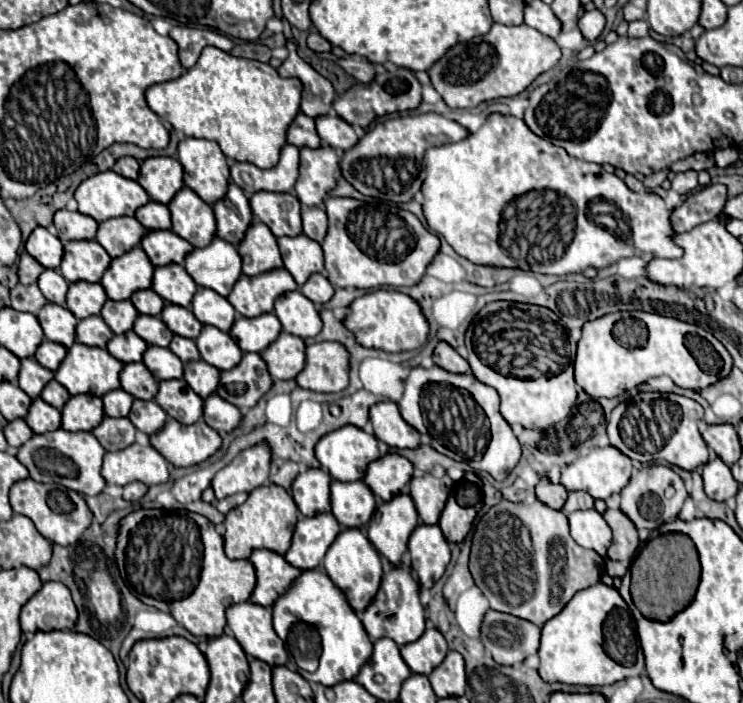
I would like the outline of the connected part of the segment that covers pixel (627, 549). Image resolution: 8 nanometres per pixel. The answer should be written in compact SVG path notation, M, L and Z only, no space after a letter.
M607 509L603 517L613 531L613 541L607 549L607 557L613 561L621 561L623 565L629 565L639 547L639 535L633 521L621 509Z

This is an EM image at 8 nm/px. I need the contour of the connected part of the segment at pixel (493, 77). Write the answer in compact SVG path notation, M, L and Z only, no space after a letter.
M493 23L491 31L483 37L453 45L435 65L427 69L433 87L451 109L475 107L481 101L497 97L513 97L525 91L537 75L557 65L561 51L557 43L529 25L499 25Z

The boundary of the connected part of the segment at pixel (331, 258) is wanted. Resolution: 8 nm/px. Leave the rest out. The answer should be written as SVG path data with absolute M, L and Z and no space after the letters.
M327 197L325 211L329 217L329 229L321 247L325 253L327 279L335 287L373 289L373 287L415 285L419 283L427 265L439 251L439 237L427 231L413 213L399 209L393 203L365 203L365 201L347 199L347 197Z

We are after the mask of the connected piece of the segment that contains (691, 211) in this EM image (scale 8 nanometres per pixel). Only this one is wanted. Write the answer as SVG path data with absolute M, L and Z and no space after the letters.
M711 183L687 195L687 199L673 209L671 223L679 233L691 231L693 227L717 219L727 201L727 187L721 183Z

